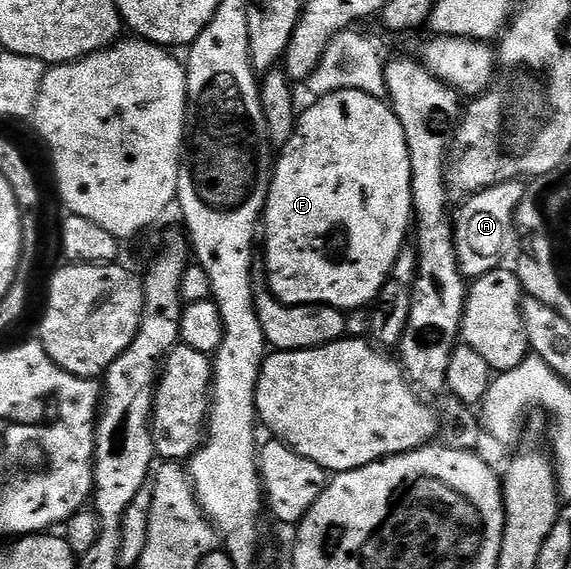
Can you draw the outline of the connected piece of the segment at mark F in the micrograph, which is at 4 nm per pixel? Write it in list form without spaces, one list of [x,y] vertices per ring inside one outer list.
[[[348,89],[347,91],[337,91],[331,95],[324,95],[313,100],[315,103],[310,108],[303,110],[298,116],[298,128],[294,130],[294,135],[288,141],[288,145],[281,148],[280,154],[277,156],[272,178],[270,180],[270,195],[266,199],[266,210],[264,212],[264,239],[266,235],[266,279],[268,289],[282,303],[287,303],[295,307],[296,305],[304,305],[305,303],[323,303],[329,307],[338,307],[341,311],[351,312],[355,309],[365,308],[367,305],[373,304],[375,300],[382,294],[382,288],[386,286],[391,278],[394,270],[394,262],[398,260],[398,254],[407,246],[406,230],[411,230],[412,216],[414,215],[414,190],[412,189],[412,161],[410,160],[410,150],[408,149],[408,141],[404,133],[404,125],[400,125],[400,121],[396,117],[393,107],[385,98],[377,95],[369,95],[368,93],[360,93],[356,89]]]

